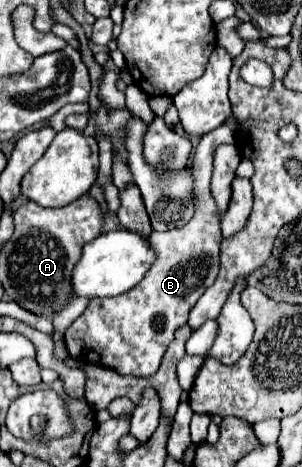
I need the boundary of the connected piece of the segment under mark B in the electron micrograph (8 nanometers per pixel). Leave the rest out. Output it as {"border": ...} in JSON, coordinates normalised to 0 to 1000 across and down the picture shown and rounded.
{"border":[[[762,251],[742,268],[662,298],[636,340],[636,362],[649,362],[649,413],[662,413],[636,473],[596,490],[550,499],[510,495],[497,503],[503,529],[523,537],[523,555],[464,610],[437,615],[397,636],[311,636],[298,645],[285,666],[219,704],[212,717],[225,756],[238,764],[331,777],[397,803],[497,807],[523,794],[550,743],[576,726],[576,709],[623,687],[629,662],[715,602],[728,580],[728,520],[742,507],[728,495],[722,443],[695,418],[702,319],[735,306],[775,306],[781,276],[781,255]]]}

